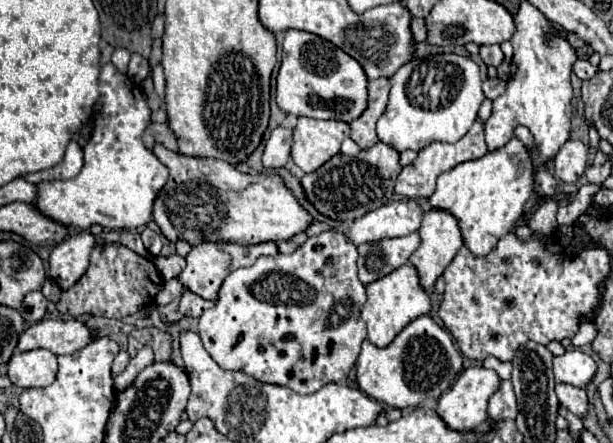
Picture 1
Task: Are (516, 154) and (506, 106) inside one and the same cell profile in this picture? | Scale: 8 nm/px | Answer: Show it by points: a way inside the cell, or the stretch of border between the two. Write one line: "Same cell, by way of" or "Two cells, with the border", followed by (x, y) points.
Two cells, with the border (488, 152), (497, 151), (497, 149), (500, 149), (501, 147), (507, 145), (507, 143), (509, 143), (511, 139), (516, 138)

